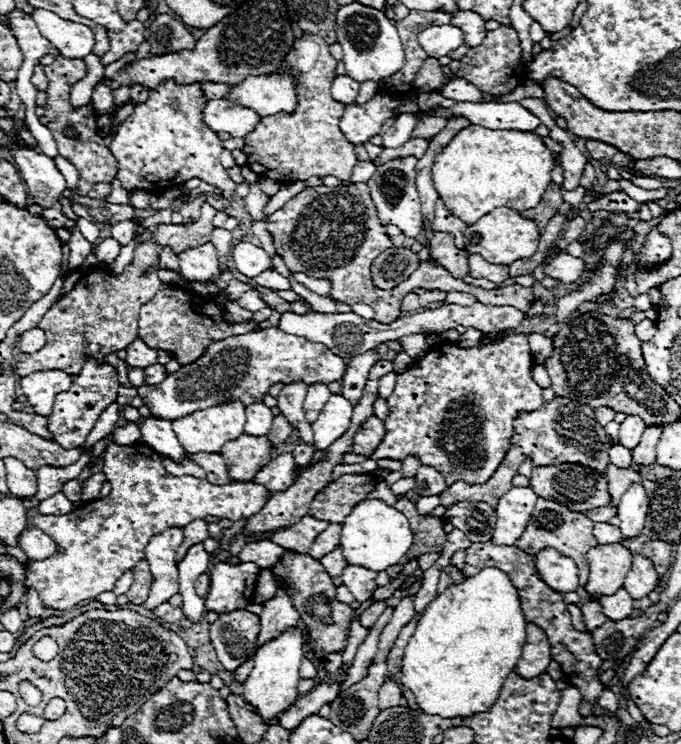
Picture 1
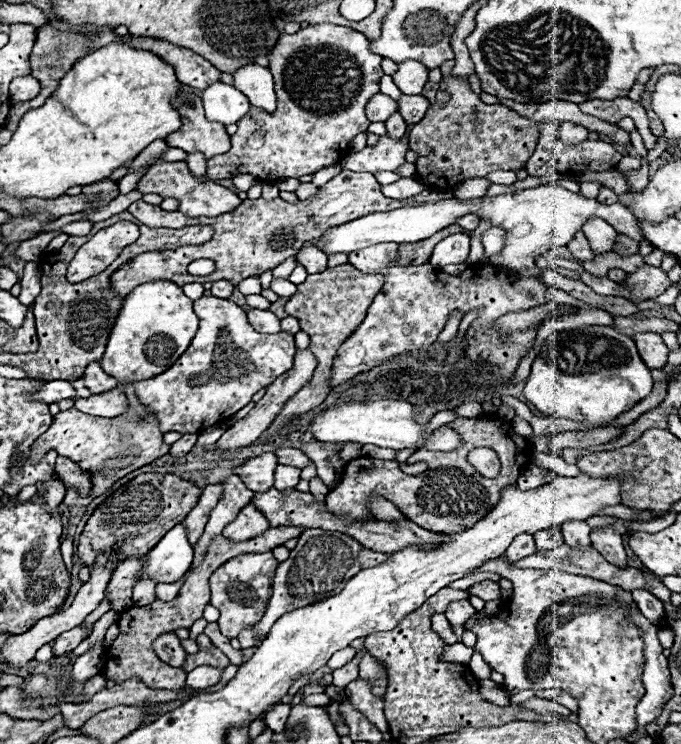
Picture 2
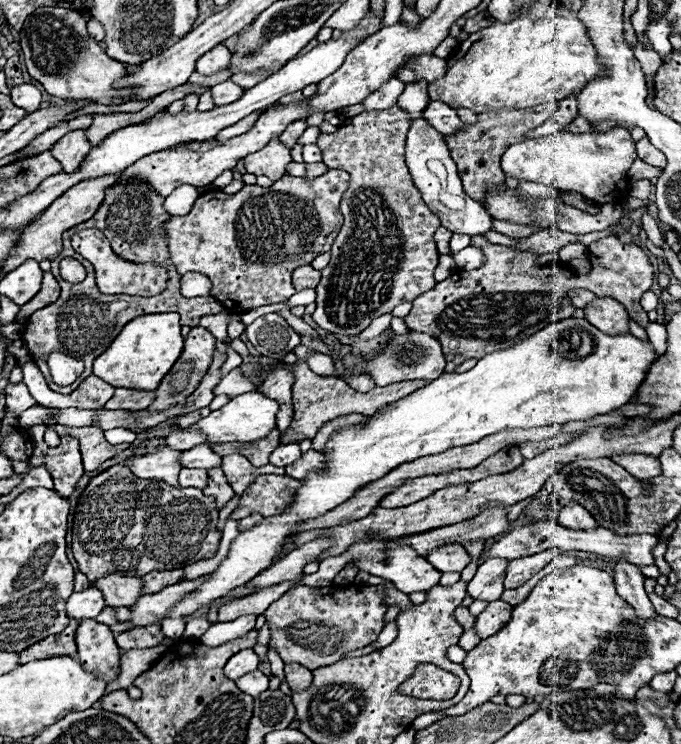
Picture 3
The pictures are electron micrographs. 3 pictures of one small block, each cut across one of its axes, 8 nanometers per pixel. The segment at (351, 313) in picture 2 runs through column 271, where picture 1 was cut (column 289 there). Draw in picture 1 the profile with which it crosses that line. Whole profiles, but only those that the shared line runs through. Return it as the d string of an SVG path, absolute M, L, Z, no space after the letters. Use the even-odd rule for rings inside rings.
M278 414L278 416L274 418L272 430L268 432L268 440L270 440L272 448L278 448L280 444L284 444L284 442L290 438L290 434L292 434L292 428L290 428L288 420L286 420L282 414Z

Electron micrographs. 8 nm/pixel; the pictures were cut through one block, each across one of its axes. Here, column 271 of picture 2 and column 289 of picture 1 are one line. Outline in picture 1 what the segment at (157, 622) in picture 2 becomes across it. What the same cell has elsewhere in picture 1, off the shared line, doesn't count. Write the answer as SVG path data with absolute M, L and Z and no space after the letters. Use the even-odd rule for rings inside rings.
M304 516L300 522L276 532L272 536L272 542L282 546L284 550L294 550L294 552L308 552L312 542L316 540L316 536L326 530L330 526L330 522L320 522L316 518L310 518L310 516Z

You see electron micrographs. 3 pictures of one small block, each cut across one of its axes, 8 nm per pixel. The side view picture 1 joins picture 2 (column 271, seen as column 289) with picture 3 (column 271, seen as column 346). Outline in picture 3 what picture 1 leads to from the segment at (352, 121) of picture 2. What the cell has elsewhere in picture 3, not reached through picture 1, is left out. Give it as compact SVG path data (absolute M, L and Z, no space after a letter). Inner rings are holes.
M274 138L268 146L264 146L262 150L254 152L254 154L248 154L244 158L244 164L246 164L246 172L250 174L264 174L268 176L270 180L280 180L286 172L286 166L292 162L290 158L290 150L278 140Z

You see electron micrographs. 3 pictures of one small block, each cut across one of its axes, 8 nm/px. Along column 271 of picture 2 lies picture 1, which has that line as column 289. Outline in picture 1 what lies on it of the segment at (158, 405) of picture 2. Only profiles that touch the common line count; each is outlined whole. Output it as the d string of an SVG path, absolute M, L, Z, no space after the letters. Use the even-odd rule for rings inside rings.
M270 326L230 336L220 342L210 342L206 352L196 362L182 366L176 374L170 374L162 384L140 386L138 396L142 398L144 406L148 406L150 414L160 416L164 420L174 420L184 414L192 414L196 410L234 400L240 400L244 406L250 406L252 402L264 402L268 388L276 382L304 382L308 386L318 382L340 382L344 370L344 360L332 354L324 344L312 342L302 336L286 334Z

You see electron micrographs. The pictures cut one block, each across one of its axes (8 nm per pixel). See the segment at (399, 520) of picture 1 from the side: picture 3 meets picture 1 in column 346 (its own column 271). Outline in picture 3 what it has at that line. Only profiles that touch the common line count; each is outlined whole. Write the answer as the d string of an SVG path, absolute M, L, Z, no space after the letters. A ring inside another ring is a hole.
M566 318L546 326L508 350L486 354L464 374L440 374L440 378L428 386L380 408L378 414L368 416L364 424L336 430L328 440L328 450L322 454L326 462L324 468L302 478L294 502L284 514L264 518L250 530L238 534L230 544L226 558L210 578L192 590L192 594L186 594L184 600L176 602L164 620L160 620L164 638L180 638L188 616L266 570L300 532L296 530L296 522L308 522L308 518L326 514L326 510L346 502L352 490L360 490L368 482L382 478L406 462L440 454L452 446L478 442L480 438L506 428L540 428L608 414L630 402L658 358L654 346L646 340L634 338L632 334L608 336L584 318ZM560 330L578 332L582 340L580 348L566 350L568 340L562 340L562 350L556 350L556 334L568 334Z

